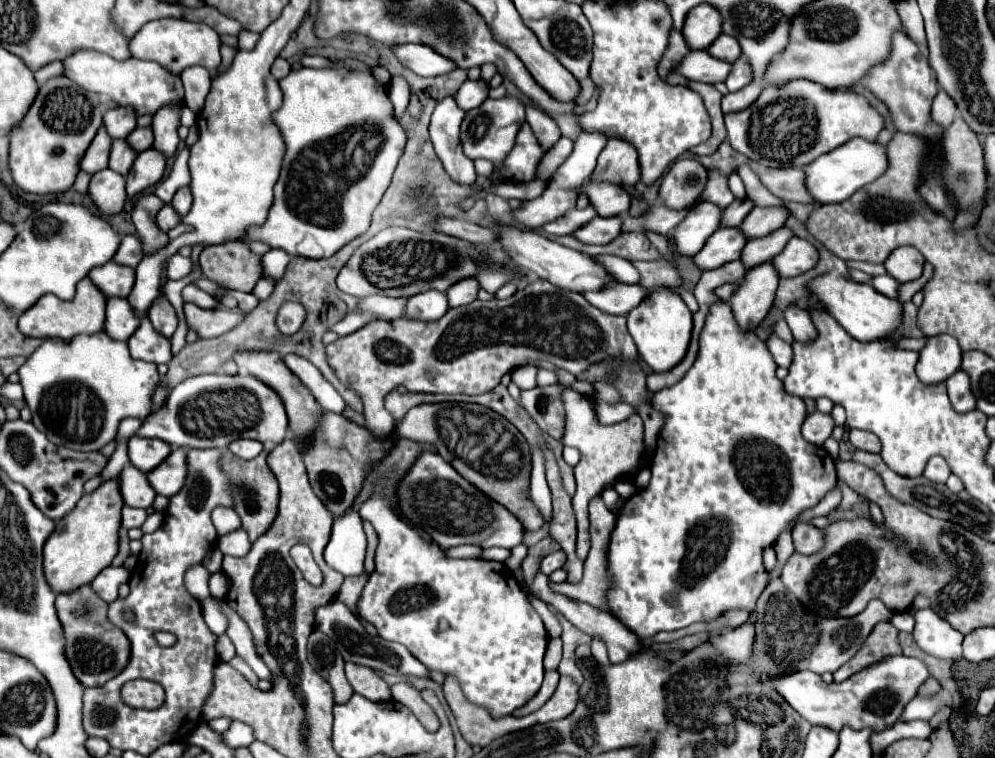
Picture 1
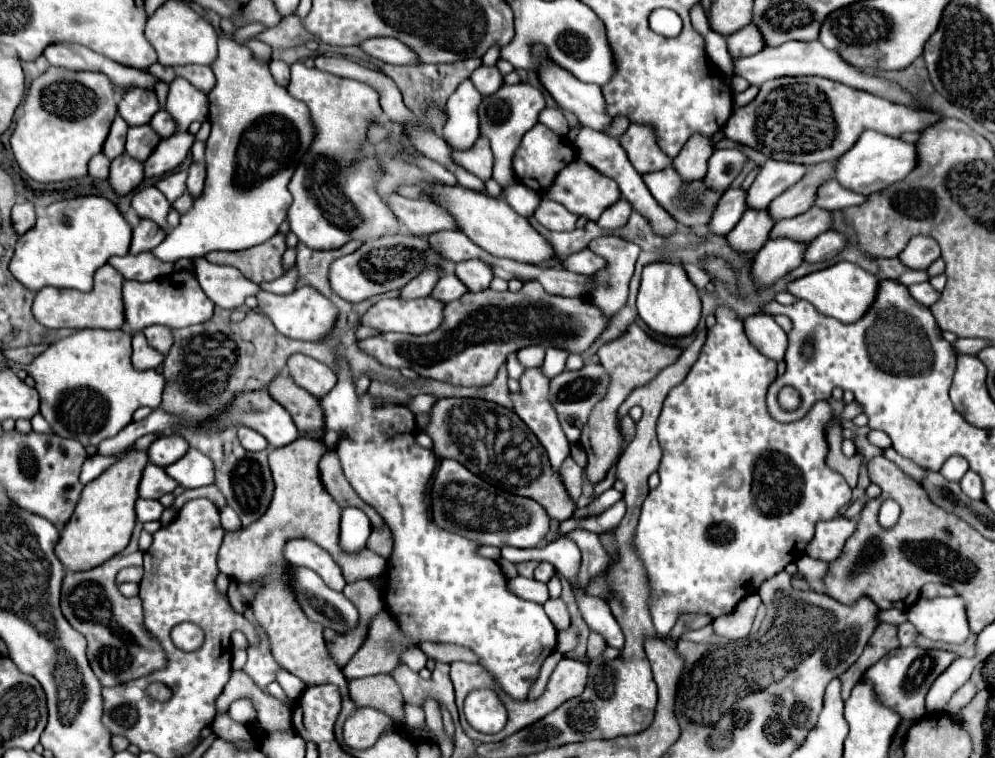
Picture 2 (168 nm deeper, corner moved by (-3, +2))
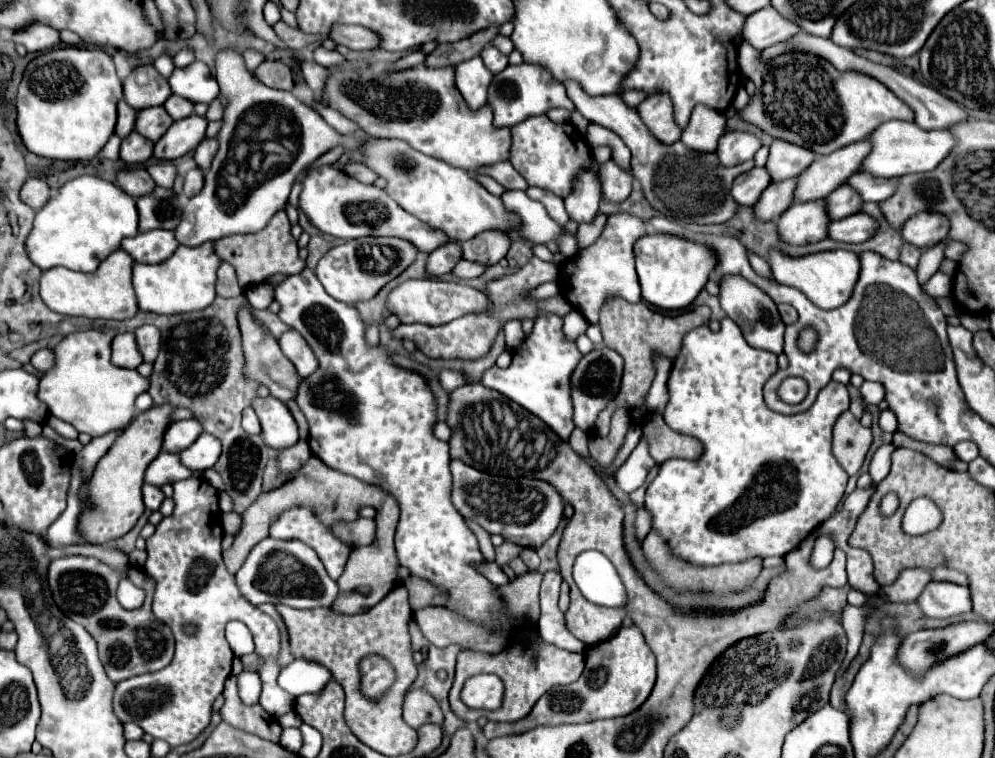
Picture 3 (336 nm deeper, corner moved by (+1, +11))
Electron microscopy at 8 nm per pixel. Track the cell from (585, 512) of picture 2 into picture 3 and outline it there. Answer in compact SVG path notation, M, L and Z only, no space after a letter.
M642 436L638 446L634 448L634 452L628 456L628 460L620 466L618 474L616 474L616 484L624 490L624 492L634 492L636 488L640 488L644 484L646 474L650 472L650 468L656 462L650 458L648 454L648 442Z

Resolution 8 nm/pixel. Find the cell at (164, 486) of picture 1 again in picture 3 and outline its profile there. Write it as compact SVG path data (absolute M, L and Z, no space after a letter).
M204 432L190 448L180 452L180 458L182 458L182 464L192 468L194 472L202 472L216 464L220 452L222 452L222 442Z

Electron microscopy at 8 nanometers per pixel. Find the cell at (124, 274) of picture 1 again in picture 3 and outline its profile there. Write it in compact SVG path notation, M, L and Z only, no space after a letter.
M148 230L140 232L132 238L122 240L122 248L136 260L144 264L164 262L178 248L178 240L174 240L174 230Z

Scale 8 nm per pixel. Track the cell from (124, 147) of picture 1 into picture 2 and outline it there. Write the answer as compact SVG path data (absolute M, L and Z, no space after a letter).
M150 125L142 127L130 127L126 135L126 153L134 157L136 161L146 161L148 155L158 145L160 137L150 129Z

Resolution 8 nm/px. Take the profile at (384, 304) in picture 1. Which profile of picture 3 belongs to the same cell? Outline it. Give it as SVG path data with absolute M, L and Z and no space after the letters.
M448 242L442 244L440 248L436 248L430 256L428 256L428 272L432 276L442 276L452 272L454 264L458 264L458 260L462 258L462 246L460 242Z

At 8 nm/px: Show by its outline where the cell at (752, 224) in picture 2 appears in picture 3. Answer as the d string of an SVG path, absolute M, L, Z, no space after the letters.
M796 178L782 180L782 182L772 182L760 196L760 200L754 204L756 216L764 222L778 218L790 204L794 202L794 188L796 188Z

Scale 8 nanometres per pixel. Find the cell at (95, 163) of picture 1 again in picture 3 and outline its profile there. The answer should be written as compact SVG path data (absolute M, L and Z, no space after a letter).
M124 100L118 104L118 122L116 122L116 134L118 136L128 136L132 130L134 130L134 124L136 124L136 116L138 116L138 110L130 108Z

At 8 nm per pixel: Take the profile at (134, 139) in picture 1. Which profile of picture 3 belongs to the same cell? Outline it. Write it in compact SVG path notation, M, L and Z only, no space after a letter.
M172 94L172 96L166 100L164 108L168 110L168 114L170 114L174 120L182 120L182 118L186 118L186 116L192 114L194 102L190 102L190 100L182 98L182 96L174 96L174 94Z

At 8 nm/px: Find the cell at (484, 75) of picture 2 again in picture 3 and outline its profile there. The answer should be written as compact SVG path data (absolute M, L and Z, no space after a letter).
M494 46L484 48L480 56L482 56L484 64L488 66L488 70L490 70L492 74L498 74L498 72L502 72L502 70L508 66L508 56L504 56L504 54L502 54L498 48L494 48Z

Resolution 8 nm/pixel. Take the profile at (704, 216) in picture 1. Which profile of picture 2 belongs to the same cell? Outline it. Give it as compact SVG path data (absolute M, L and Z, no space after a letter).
M726 189L726 193L720 197L718 205L714 207L714 213L708 221L708 233L712 235L726 235L742 217L746 207L746 191L742 189Z

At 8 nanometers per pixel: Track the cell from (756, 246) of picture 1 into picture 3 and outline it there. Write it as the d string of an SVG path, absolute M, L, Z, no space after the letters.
M842 184L828 196L828 212L832 220L852 216L860 212L860 206L862 206L862 198L858 196L858 192L854 192L854 188L850 188L850 184Z

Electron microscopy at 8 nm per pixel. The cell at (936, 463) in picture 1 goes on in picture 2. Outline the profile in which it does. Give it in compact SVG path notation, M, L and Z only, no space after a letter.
M948 457L940 469L940 473L948 477L948 481L960 481L966 471L968 471L968 461L964 457Z

